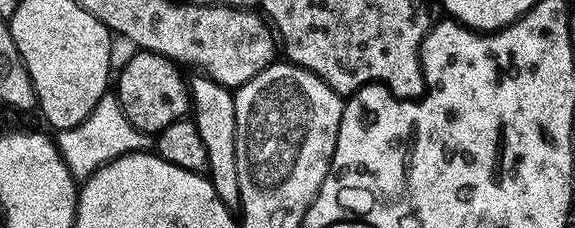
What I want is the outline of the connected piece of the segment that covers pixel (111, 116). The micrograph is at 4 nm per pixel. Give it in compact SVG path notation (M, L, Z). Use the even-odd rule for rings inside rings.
M111 93L98 103L97 109L77 129L62 131L56 138L62 159L69 165L75 179L81 183L91 179L100 168L123 155L142 152L143 142L145 142L143 132L137 130L127 119L118 98Z

